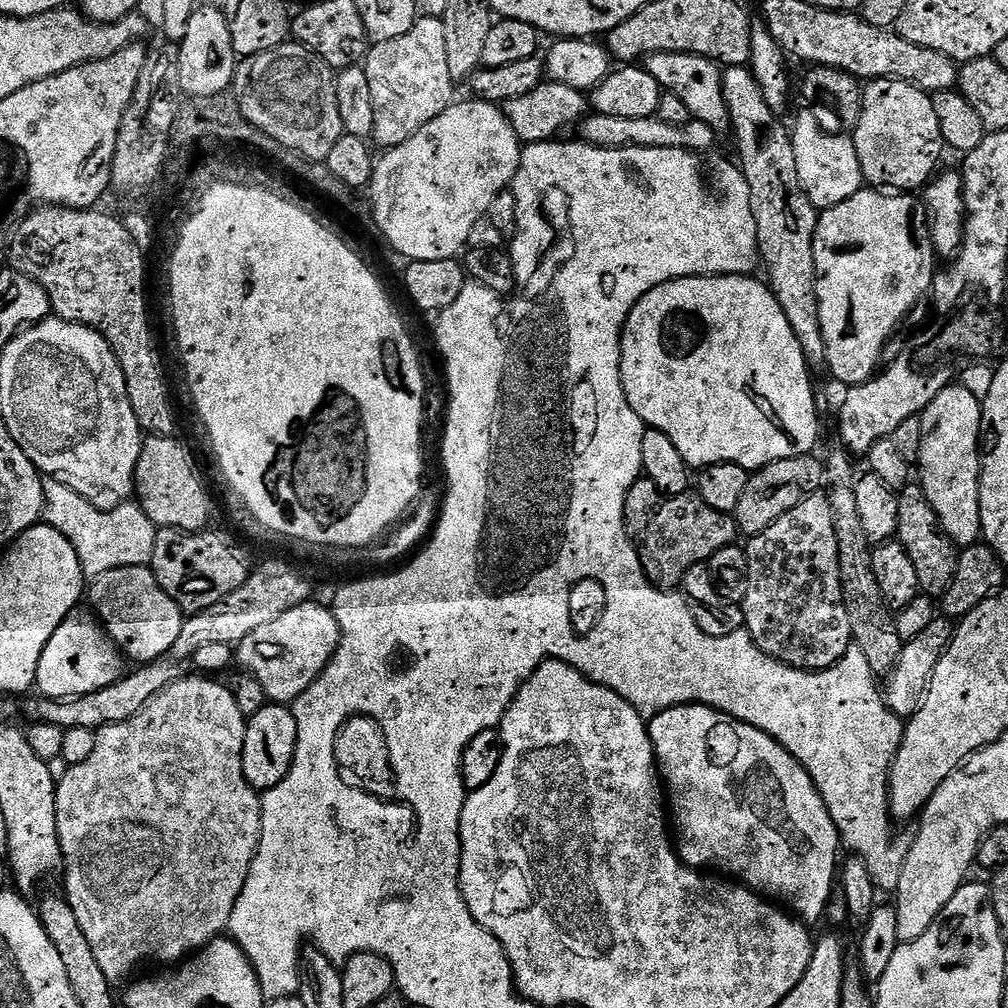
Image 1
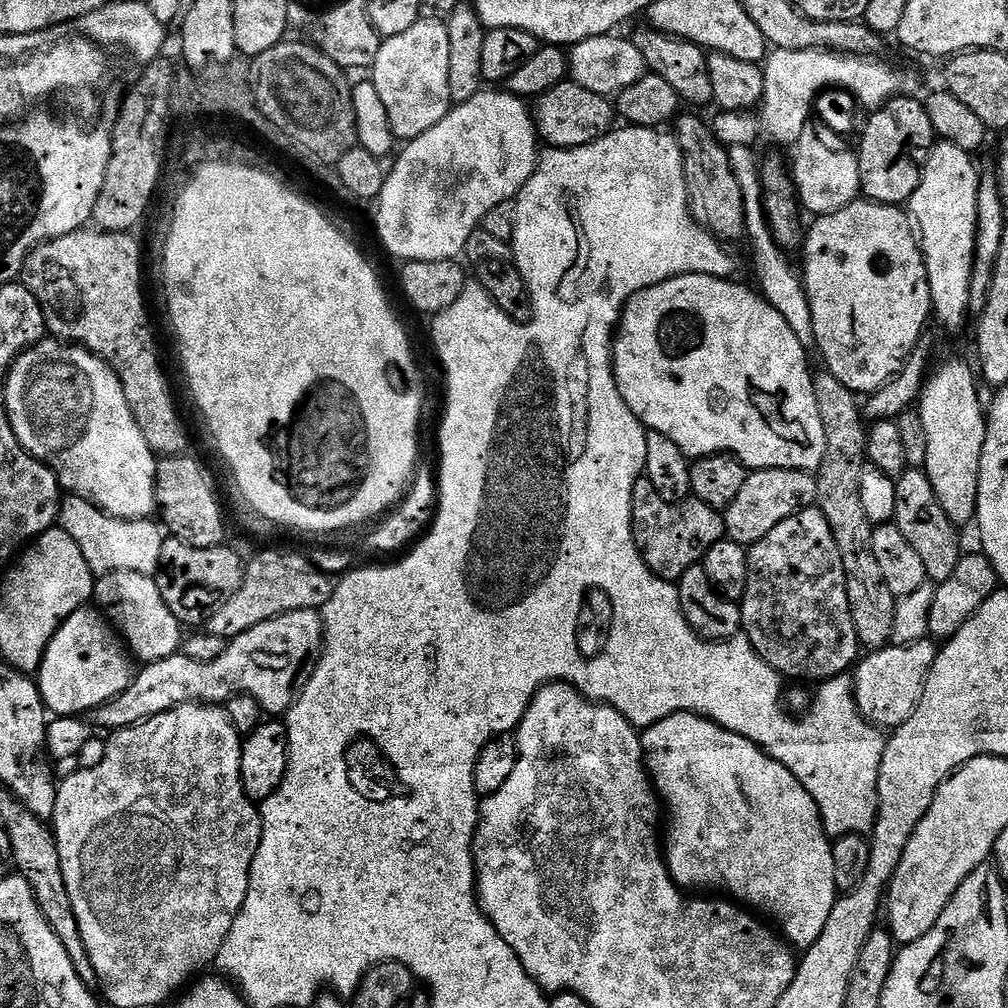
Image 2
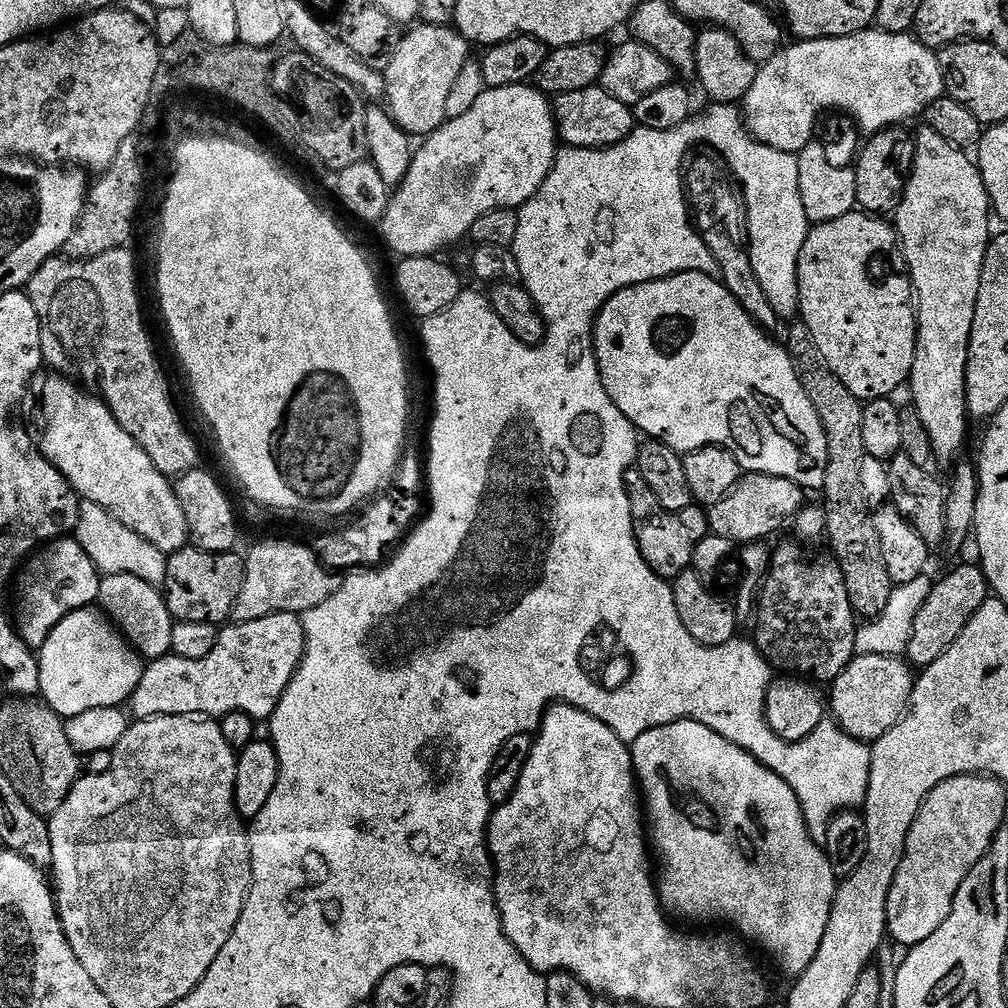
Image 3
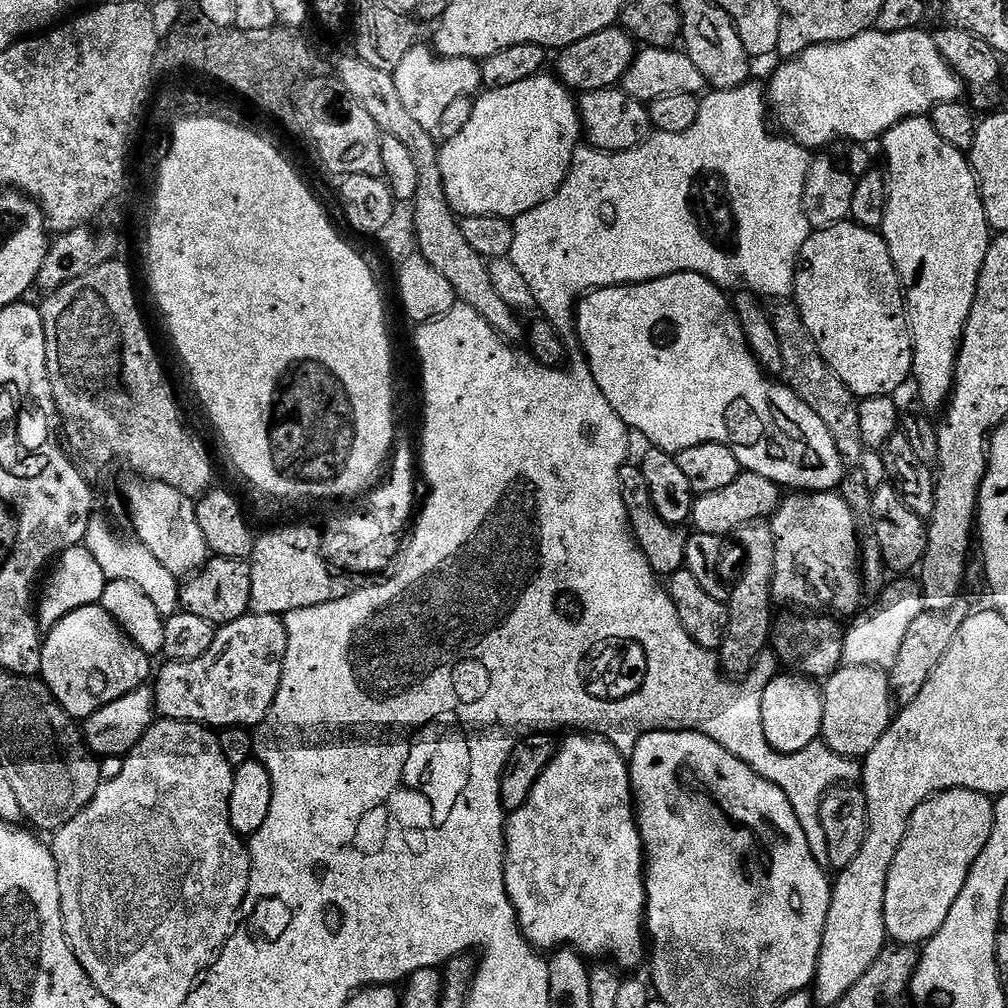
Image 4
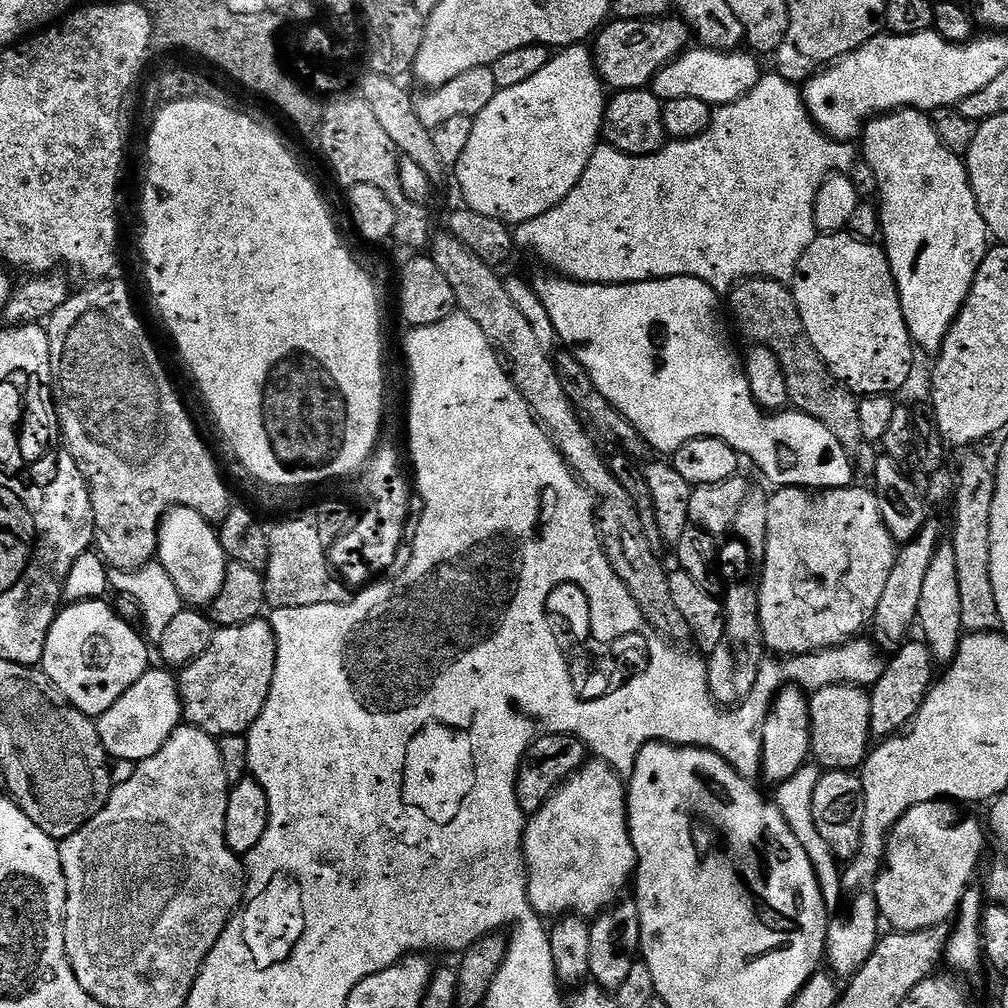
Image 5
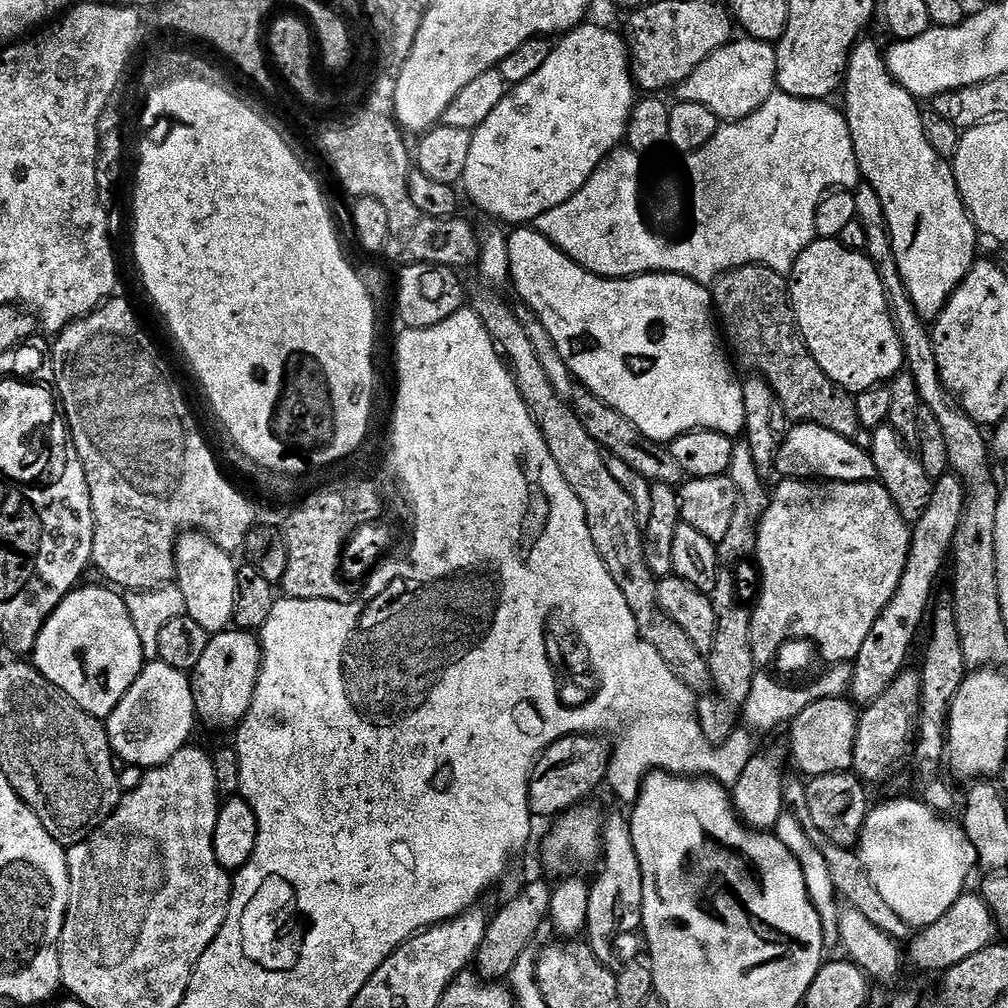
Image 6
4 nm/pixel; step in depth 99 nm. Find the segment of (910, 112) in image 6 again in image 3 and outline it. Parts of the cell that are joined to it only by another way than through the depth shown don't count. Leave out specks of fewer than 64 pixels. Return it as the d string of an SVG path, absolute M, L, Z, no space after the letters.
M926 126L921 127L920 133L915 133L914 139L916 157L908 176L908 185L904 188L904 197L894 213L894 227L900 237L904 260L908 263L908 275L912 277L916 310L916 353L910 377L911 403L922 418L922 426L926 426L926 434L930 434L937 461L944 462L954 459L968 440L970 417L966 402L966 366L974 310L978 302L978 286L982 282L982 266L990 243L990 205L977 161L973 157L971 160L967 151L954 147L946 142L946 138L934 134L934 130Z

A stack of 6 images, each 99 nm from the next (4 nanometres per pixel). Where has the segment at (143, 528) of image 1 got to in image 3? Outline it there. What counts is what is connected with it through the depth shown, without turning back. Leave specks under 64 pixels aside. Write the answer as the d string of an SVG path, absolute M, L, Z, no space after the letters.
M89 500L83 501L74 539L82 546L82 550L86 550L86 554L90 554L90 562L94 562L97 572L104 576L134 574L134 578L142 578L157 586L163 585L168 565L166 553L146 542L142 534L134 534L130 526L122 526L122 522L118 522L118 518L114 518L107 508Z

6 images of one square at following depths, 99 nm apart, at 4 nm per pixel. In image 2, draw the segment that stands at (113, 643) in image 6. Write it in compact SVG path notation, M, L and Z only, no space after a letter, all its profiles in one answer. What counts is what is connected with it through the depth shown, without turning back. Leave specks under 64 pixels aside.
M95 607L80 608L56 629L40 663L38 683L44 707L56 716L80 716L112 700L134 675L133 657L115 628Z

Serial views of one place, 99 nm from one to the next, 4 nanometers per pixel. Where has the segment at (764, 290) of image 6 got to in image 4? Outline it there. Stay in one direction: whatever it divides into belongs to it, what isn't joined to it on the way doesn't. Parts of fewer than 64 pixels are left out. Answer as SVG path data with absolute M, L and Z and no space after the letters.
M781 303L777 312L771 313L774 330L778 330L778 342L782 342L783 379L788 387L793 388L810 410L826 422L826 430L830 430L830 438L834 438L834 446L838 446L838 454L845 465L859 465L860 459L866 451L862 442L862 429L858 427L858 397L830 370L830 366L822 358L814 338L810 338L810 330L802 322L800 312L795 303Z

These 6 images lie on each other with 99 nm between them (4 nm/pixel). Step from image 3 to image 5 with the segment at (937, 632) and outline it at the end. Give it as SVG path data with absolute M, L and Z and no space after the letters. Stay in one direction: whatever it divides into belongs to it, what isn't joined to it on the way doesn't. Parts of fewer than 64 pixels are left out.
M904 642L891 653L884 665L884 673L870 688L870 726L876 738L887 738L903 733L918 714L922 702L932 689L934 661L928 645L924 642Z

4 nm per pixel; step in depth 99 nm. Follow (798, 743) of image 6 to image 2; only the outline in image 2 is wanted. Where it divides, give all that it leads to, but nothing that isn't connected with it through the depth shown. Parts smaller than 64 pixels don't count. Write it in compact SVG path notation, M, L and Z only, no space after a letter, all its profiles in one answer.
M928 638L869 651L854 668L855 698L861 716L881 730L902 727L920 704L937 651L937 645Z

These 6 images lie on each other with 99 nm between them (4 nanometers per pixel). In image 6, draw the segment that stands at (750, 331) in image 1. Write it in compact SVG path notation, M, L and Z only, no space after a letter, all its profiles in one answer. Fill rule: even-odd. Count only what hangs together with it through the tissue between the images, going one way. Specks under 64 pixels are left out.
M520 226L513 232L516 233L508 236L511 287L516 287L519 303L534 310L538 322L546 326L550 338L554 338L554 346L558 346L558 354L562 354L562 362L566 362L583 387L606 402L606 406L618 410L622 418L630 418L646 438L662 445L700 428L733 438L743 433L744 385L732 369L733 357L718 327L714 296L705 285L673 272L649 272L647 276L629 276L627 280L609 280L578 266L578 262L562 254L535 227ZM797 423L789 427L774 468L781 472L781 477L789 480L867 484L877 479L871 452L860 450L855 439L834 434L834 430L826 430L817 424Z

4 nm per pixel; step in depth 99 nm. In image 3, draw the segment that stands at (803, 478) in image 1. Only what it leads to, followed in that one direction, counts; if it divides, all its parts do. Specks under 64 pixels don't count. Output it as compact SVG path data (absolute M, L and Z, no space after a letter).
M749 472L741 475L740 481L734 486L734 490L730 494L726 494L726 498L722 498L722 502L718 502L712 508L707 509L711 535L730 538L733 545L736 546L745 546L756 541L767 541L768 536L774 535L779 528L784 528L787 524L789 527L795 521L800 509L805 507L804 496L806 496L805 489L798 487L794 482L790 482L790 478L771 476L761 472Z

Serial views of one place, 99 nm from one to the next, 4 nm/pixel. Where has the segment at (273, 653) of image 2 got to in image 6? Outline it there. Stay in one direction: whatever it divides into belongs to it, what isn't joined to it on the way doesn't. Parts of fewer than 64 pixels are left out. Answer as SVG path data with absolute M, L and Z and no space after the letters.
M248 630L215 633L206 646L206 654L190 674L194 706L199 723L212 728L235 729L254 702L258 674L262 666L260 637Z

